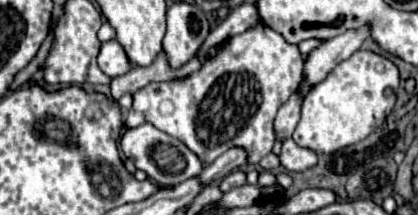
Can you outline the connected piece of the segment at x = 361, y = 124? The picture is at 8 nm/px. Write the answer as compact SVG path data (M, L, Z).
M358 50L342 60L326 80L314 84L302 100L300 122L294 130L294 142L316 154L332 154L340 148L352 146L372 134L392 112L396 104L396 90L400 72L388 58L370 50Z

